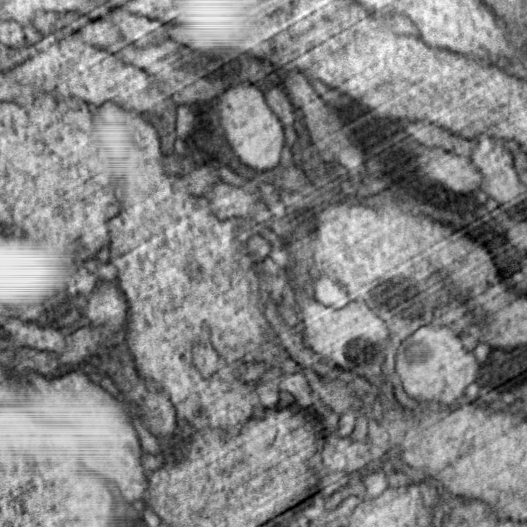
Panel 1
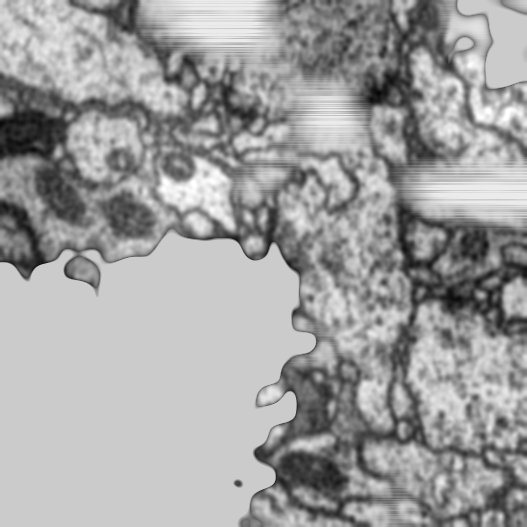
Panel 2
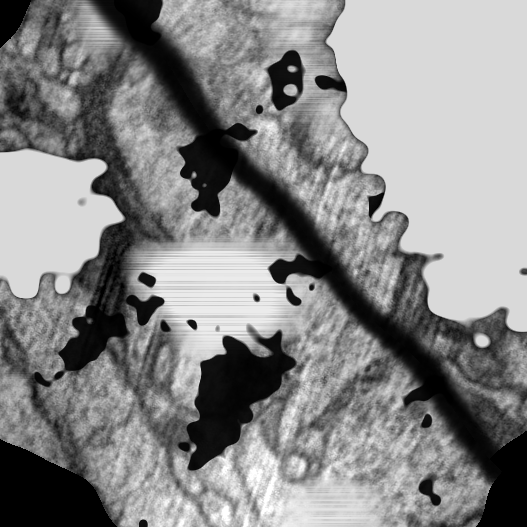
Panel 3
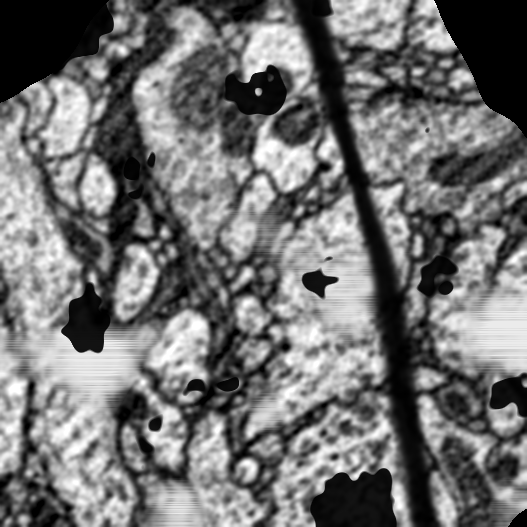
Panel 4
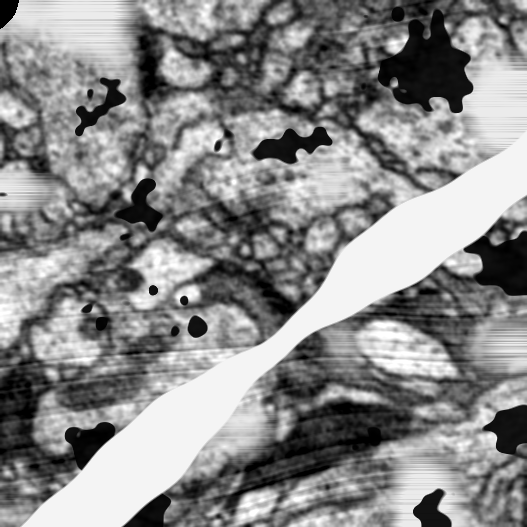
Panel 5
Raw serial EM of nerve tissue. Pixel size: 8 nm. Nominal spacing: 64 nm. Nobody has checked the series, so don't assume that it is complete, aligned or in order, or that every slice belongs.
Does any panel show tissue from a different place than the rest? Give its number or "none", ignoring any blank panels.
none

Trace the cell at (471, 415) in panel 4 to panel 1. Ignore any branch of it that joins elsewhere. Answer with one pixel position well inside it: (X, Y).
(25, 360)

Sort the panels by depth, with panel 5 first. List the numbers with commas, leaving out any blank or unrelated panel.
5, 2, 1, 3, 4

